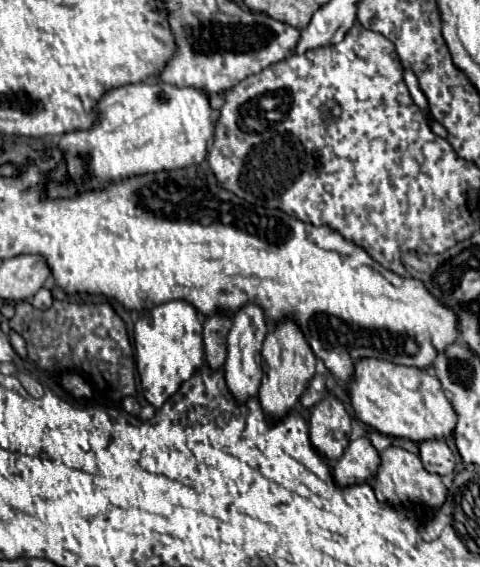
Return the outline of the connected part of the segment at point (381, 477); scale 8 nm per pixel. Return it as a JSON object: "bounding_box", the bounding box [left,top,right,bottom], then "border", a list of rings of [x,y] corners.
{"bounding_box":[375,447,447,509],"border":[[[389,447],[381,451],[381,465],[375,475],[375,495],[381,503],[399,507],[399,505],[421,505],[425,509],[439,509],[445,503],[447,487],[441,477],[425,471],[419,455],[409,453],[401,447]]]}

